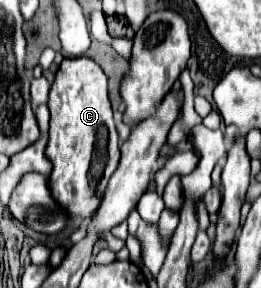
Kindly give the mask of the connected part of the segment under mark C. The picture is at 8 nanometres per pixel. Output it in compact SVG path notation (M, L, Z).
M89 57L65 59L51 85L47 105L51 111L51 127L45 155L53 165L49 189L53 199L67 211L69 221L77 217L87 221L97 211L105 185L120 159L120 139L107 97L107 77L103 69Z

